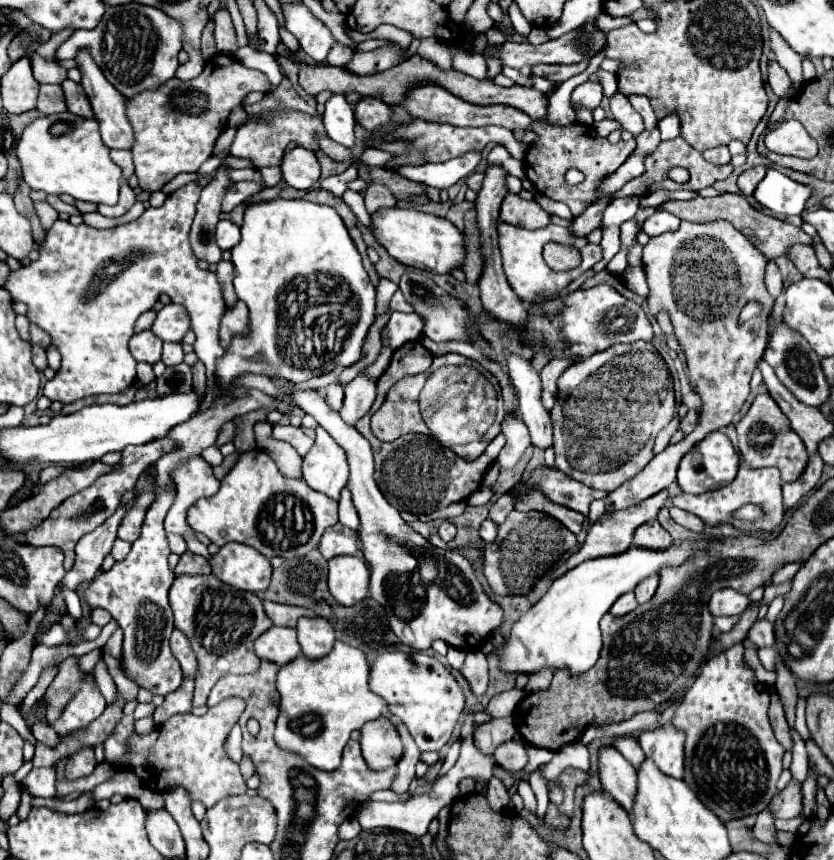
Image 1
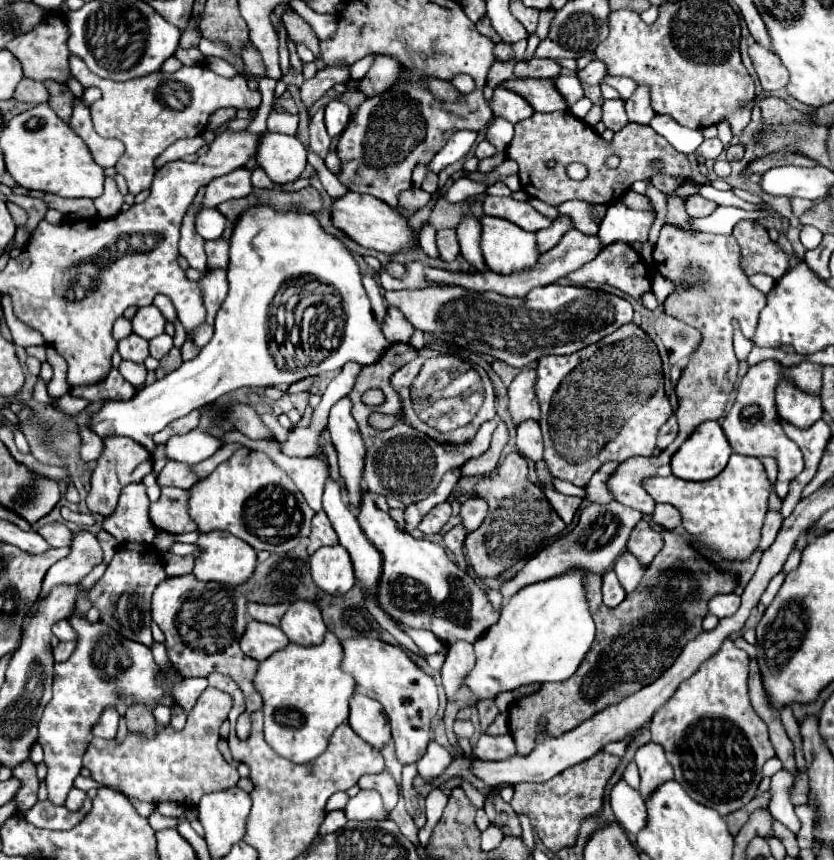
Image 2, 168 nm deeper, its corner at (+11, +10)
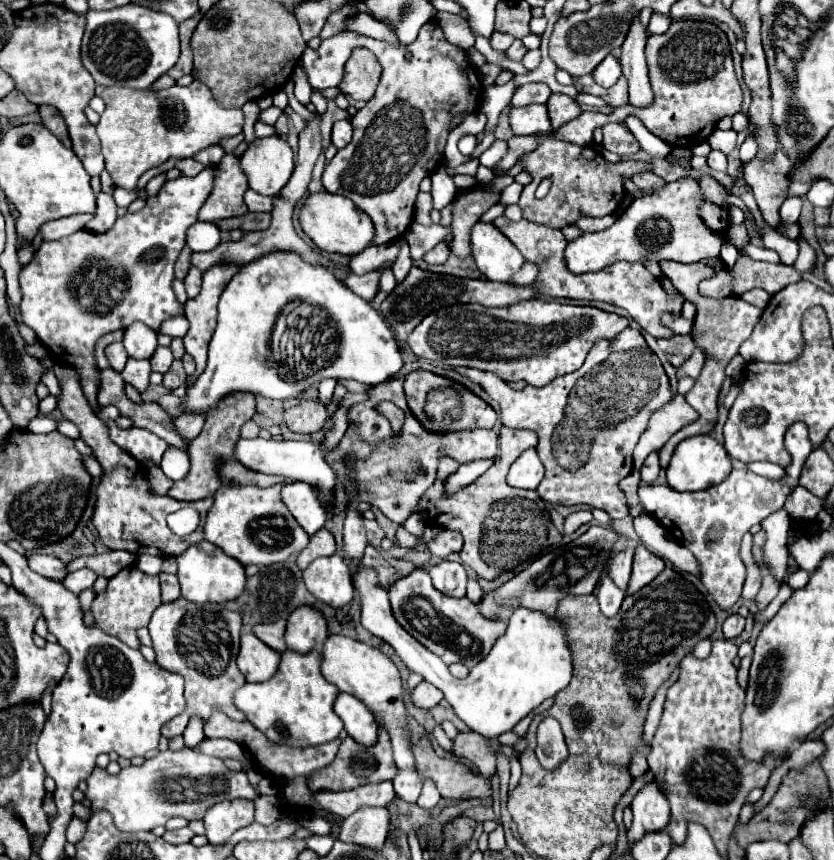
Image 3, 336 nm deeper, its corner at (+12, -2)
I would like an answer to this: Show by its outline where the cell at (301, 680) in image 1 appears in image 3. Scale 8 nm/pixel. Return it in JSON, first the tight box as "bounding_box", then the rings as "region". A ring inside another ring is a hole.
{"bounding_box":[234,650,344,748],"region":[[[286,650],[282,654],[278,672],[266,682],[244,684],[244,688],[240,688],[234,694],[234,702],[242,712],[246,712],[248,722],[252,722],[276,744],[292,748],[326,744],[338,738],[338,734],[344,730],[344,724],[340,716],[334,712],[334,702],[340,690],[322,676],[320,666],[322,666],[320,652],[298,654]]]}

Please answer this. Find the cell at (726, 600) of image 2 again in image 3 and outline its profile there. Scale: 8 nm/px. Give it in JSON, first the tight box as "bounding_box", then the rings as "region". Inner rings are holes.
{"bounding_box":[724,614,744,638],"region":[[[730,614],[726,620],[724,620],[724,636],[726,638],[736,638],[742,630],[744,630],[744,618],[740,614]]]}

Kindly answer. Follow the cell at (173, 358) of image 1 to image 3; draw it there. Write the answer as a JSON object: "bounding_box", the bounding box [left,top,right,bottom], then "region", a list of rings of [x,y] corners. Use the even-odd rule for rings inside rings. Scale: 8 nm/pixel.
{"bounding_box":[150,346,174,374],"region":[[[158,346],[156,352],[154,352],[152,358],[150,358],[150,364],[152,364],[152,370],[154,370],[154,372],[164,374],[164,372],[170,368],[172,360],[174,360],[174,356],[172,356],[170,348],[162,348],[162,346]]]}

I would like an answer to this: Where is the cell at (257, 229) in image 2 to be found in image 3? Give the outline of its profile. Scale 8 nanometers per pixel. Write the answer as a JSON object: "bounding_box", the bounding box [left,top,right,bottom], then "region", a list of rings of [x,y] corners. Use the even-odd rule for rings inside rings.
{"bounding_box":[180,250,402,414],"region":[[[276,250],[262,258],[252,260],[250,264],[240,266],[238,274],[234,274],[234,278],[224,288],[224,292],[220,296],[220,304],[218,304],[218,326],[216,326],[216,332],[214,332],[214,336],[210,340],[210,348],[208,348],[208,364],[206,364],[204,372],[194,382],[188,384],[186,394],[180,398],[180,406],[182,406],[184,414],[186,412],[208,414],[208,410],[216,408],[220,400],[224,400],[228,394],[234,394],[234,392],[250,392],[256,396],[286,400],[286,398],[294,398],[294,396],[302,394],[304,390],[308,390],[312,386],[318,386],[326,378],[336,378],[336,380],[352,378],[352,380],[364,382],[368,386],[374,386],[374,384],[394,378],[400,368],[402,368],[402,356],[396,346],[394,334],[392,334],[390,326],[386,324],[386,320],[380,316],[380,312],[374,310],[368,300],[360,298],[342,280],[338,280],[334,276],[334,270],[330,270],[322,264],[310,264],[296,252]],[[292,300],[302,300],[302,302],[322,308],[324,322],[314,326],[316,332],[312,330],[312,336],[308,338],[310,340],[308,346],[312,346],[308,350],[312,350],[312,352],[308,352],[308,360],[306,358],[302,360],[300,376],[296,380],[282,380],[282,376],[278,374],[278,368],[270,356],[272,354],[270,352],[270,334],[272,334],[278,314]]]}

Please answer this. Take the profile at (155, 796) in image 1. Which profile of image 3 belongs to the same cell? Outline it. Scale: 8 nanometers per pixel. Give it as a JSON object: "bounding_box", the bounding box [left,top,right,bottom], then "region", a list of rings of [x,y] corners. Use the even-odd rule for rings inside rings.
{"bounding_box":[164,828,194,844],"region":[[[180,828],[180,830],[174,830],[174,832],[164,832],[164,840],[170,844],[182,844],[182,842],[188,842],[190,838],[194,836],[194,832],[190,828]]]}

